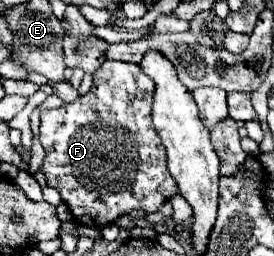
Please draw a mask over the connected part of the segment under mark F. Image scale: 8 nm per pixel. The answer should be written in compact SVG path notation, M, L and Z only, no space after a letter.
M104 62L104 66L96 70L94 84L86 96L42 114L40 144L46 150L42 174L46 176L46 184L60 192L78 224L104 228L118 216L130 214L138 208L144 212L158 212L162 202L178 194L178 186L166 168L164 144L152 126L152 94L154 82L138 64Z

